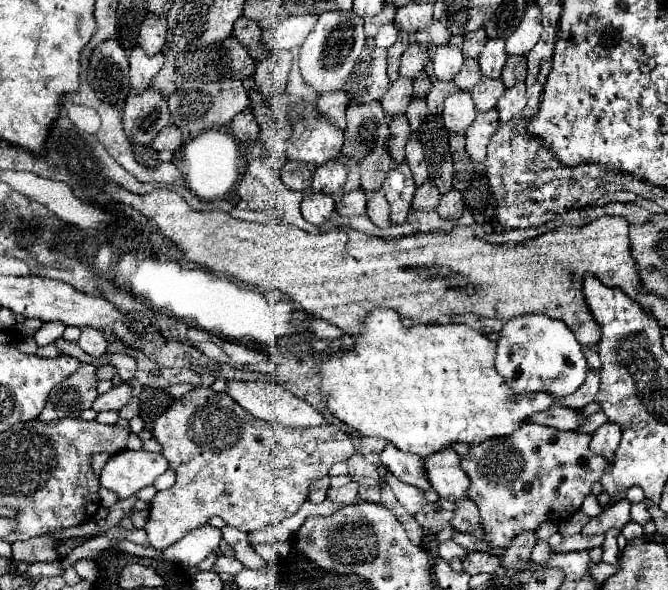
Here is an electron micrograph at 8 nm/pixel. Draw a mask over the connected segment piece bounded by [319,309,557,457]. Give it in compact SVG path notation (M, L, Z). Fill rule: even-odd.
M379 309L369 313L363 331L353 337L357 343L327 359L321 359L321 389L327 395L327 409L365 437L385 439L401 451L429 457L453 443L479 445L487 439L507 437L531 415L549 409L557 399L541 393L515 393L495 369L497 343L469 325L413 325L401 327L395 311Z

